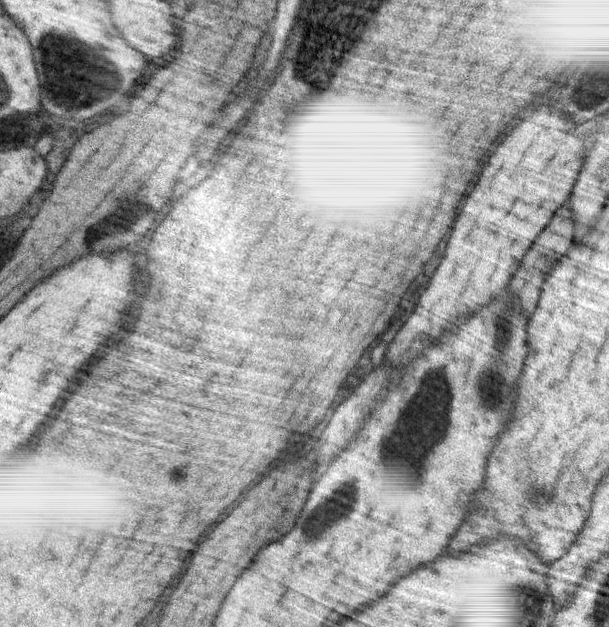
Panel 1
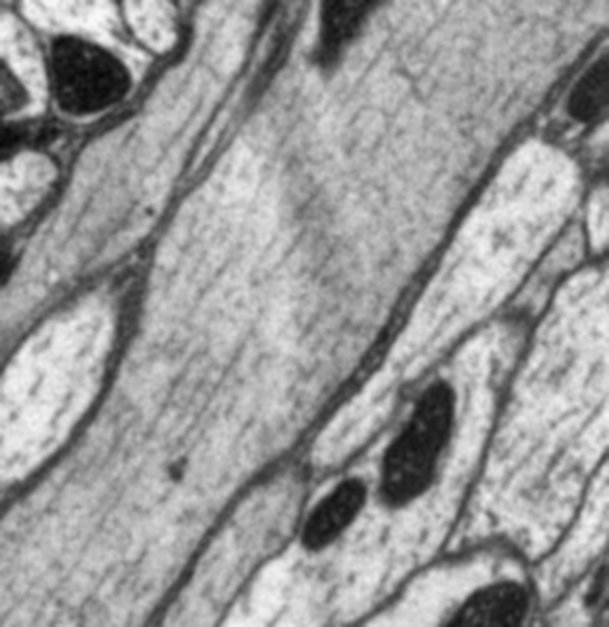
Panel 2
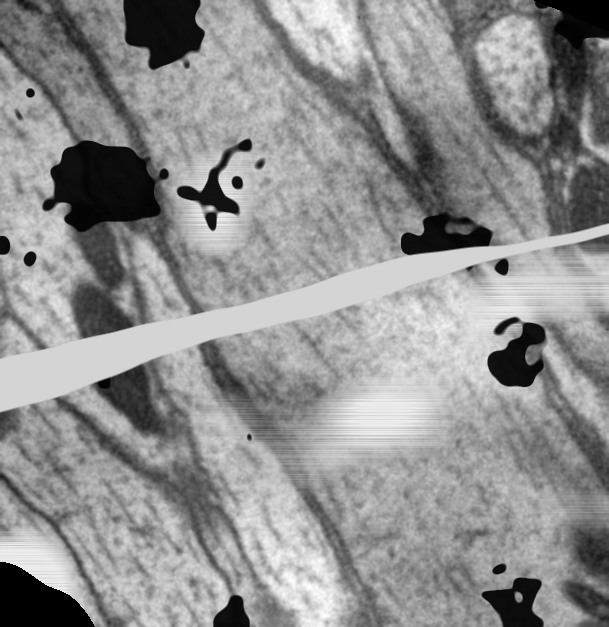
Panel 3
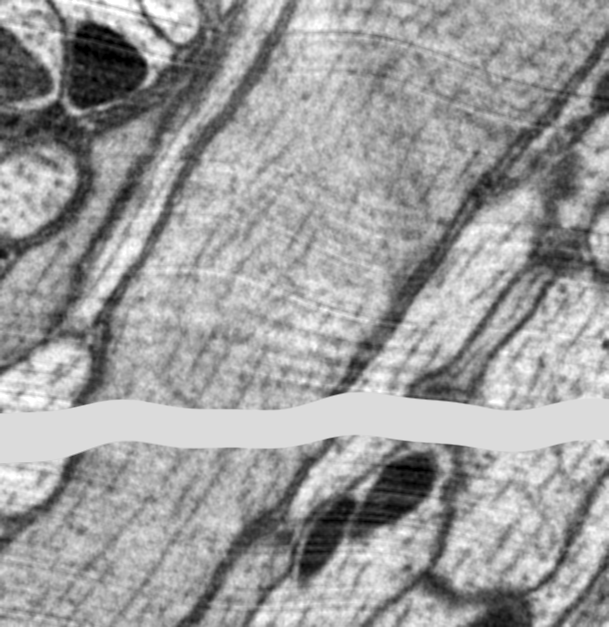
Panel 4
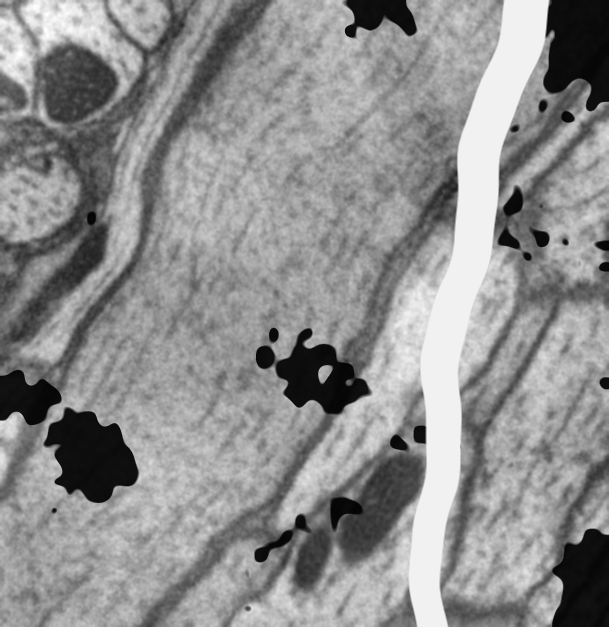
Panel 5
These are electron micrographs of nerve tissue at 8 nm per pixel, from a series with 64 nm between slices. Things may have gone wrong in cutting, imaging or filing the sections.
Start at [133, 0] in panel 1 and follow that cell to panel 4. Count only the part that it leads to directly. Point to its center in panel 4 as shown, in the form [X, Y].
[176, 15]

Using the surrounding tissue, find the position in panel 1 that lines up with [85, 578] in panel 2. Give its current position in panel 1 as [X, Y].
[84, 580]

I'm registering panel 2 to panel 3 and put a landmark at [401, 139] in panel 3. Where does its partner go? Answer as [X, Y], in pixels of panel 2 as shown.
[123, 269]

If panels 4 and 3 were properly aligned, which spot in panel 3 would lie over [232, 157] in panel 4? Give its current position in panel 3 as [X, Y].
[463, 306]

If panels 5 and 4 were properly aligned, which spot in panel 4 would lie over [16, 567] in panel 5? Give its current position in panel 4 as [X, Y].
[66, 581]

